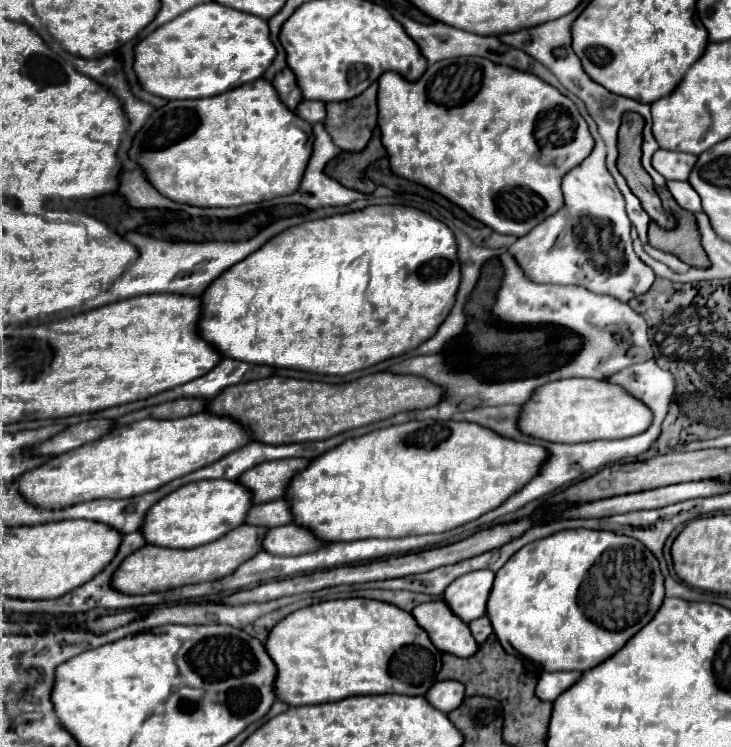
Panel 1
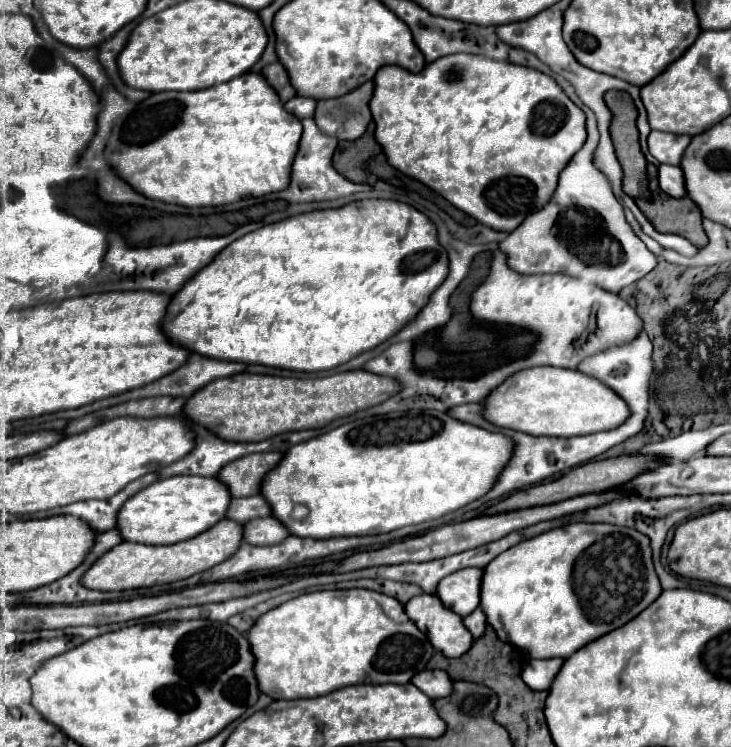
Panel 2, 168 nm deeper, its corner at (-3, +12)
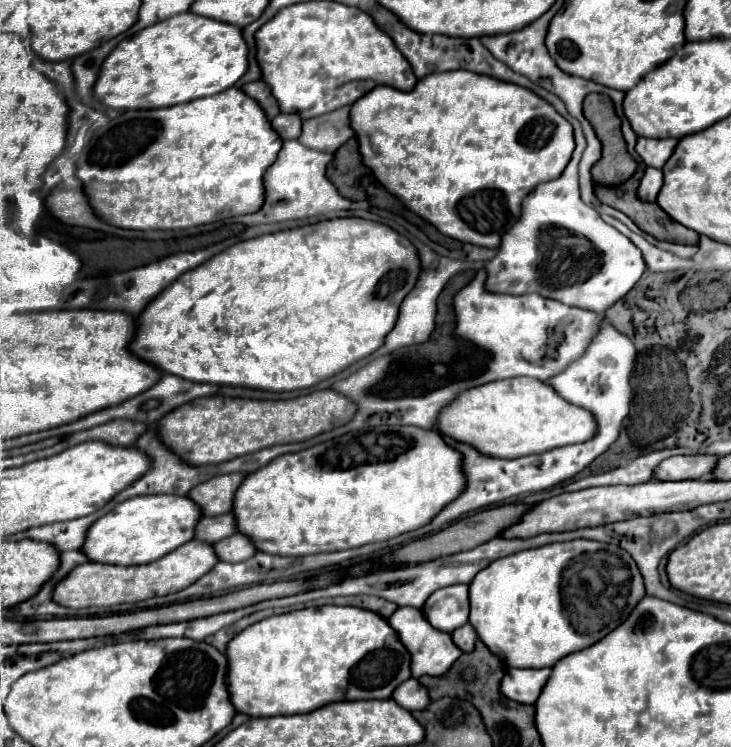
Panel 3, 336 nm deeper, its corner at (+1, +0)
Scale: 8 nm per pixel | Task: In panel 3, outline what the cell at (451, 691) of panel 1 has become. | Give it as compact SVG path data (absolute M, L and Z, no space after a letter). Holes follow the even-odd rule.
M409 678L405 680L405 684L401 684L395 692L393 692L393 700L399 702L403 708L407 708L409 712L415 710L425 710L431 704L429 692L425 686L419 684L417 678Z

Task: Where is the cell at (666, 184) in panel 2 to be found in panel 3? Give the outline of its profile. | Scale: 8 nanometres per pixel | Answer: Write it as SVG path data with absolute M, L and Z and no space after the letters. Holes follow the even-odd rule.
M647 168L639 186L639 198L645 202L655 202L663 186L663 172L657 168Z

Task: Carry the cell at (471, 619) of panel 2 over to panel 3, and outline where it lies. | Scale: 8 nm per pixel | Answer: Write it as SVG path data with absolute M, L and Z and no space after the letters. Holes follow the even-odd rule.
M465 624L461 628L457 628L453 634L453 642L463 650L463 652L471 652L475 648L475 640L477 640L477 634L475 634L475 628L471 624Z

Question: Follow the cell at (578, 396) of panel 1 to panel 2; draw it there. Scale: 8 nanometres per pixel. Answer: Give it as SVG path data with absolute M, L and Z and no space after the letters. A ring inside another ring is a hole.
M537 366L527 368L511 374L505 378L503 384L499 384L495 390L489 392L489 396L483 400L483 418L487 422L493 422L499 428L509 428L533 436L579 436L611 430L629 416L629 408L625 408L625 402L613 394L605 384L599 380L587 378L585 374L577 370L565 370L565 368L553 368L553 366Z

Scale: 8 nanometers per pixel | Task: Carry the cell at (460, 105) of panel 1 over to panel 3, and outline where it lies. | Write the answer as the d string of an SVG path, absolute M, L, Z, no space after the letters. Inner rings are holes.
M469 70L429 74L411 92L377 86L351 106L351 124L363 162L409 210L461 242L499 248L503 234L521 218L523 200L543 182L561 176L575 150L573 126L529 88Z

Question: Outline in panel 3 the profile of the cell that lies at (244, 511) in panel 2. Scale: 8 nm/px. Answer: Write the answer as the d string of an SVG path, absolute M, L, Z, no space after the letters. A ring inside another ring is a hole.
M221 514L221 516L211 516L211 518L203 518L199 524L197 524L197 530L195 530L195 538L197 540L203 540L203 542L209 542L209 544L215 544L223 538L229 538L237 532L237 522L235 522L235 516L233 514Z

